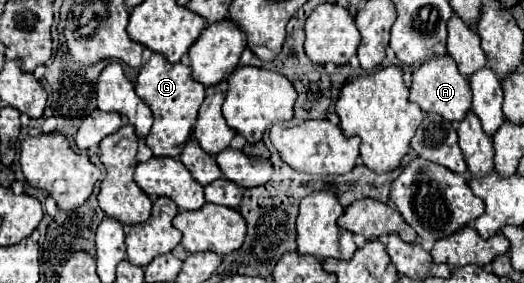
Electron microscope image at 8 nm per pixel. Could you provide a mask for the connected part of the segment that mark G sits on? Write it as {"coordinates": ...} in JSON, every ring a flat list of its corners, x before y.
{"coordinates":[[152,53,150,61,142,65,136,77,136,93,142,97,152,113,154,113,154,125,148,133,146,145,152,149,156,157,178,157,186,145,186,141,192,135,192,127,196,123,198,109,204,101,204,85,198,85,194,77,190,77,190,65,178,61,170,65,166,57,160,53]]}

